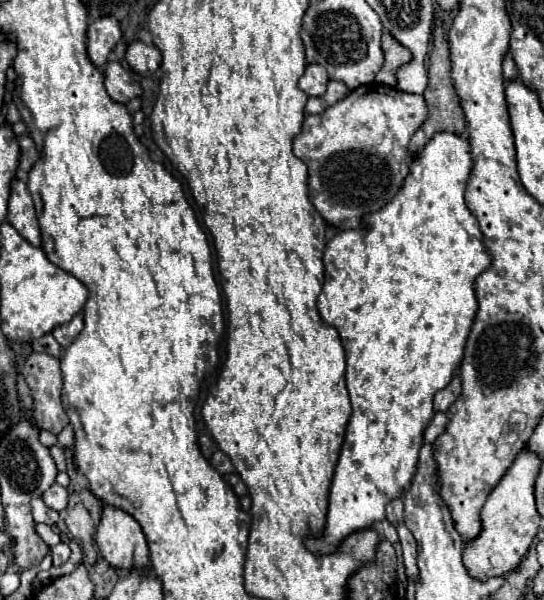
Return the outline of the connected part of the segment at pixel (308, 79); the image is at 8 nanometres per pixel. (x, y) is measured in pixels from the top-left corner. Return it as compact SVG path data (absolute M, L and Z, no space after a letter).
M306 65L304 75L300 77L300 89L308 97L322 97L326 93L328 85L328 75L322 65Z

